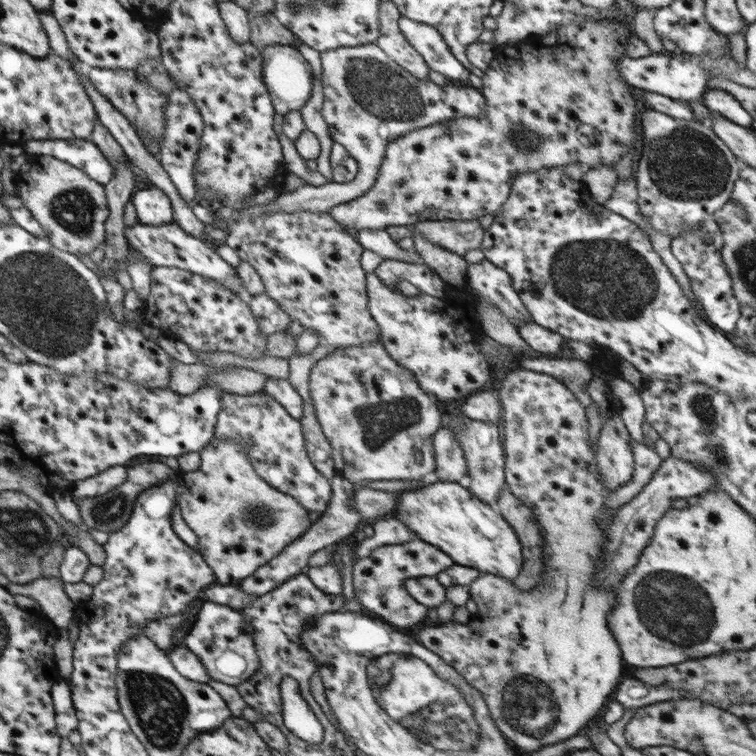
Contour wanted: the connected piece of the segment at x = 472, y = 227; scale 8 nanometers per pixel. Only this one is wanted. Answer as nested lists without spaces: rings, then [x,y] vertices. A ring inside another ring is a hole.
[[[479,219],[416,222],[410,225],[410,230],[460,256],[468,250],[480,249],[485,231]]]

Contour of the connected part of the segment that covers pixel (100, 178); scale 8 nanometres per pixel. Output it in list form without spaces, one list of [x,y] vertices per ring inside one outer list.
[[[82,139],[30,140],[24,144],[30,155],[52,156],[84,170],[92,180],[106,185],[114,178],[114,165],[93,143]]]

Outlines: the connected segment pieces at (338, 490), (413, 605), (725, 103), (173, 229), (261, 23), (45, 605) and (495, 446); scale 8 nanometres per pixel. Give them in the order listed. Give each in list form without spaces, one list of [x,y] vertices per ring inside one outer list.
[[[336,475],[329,482],[332,488],[332,500],[328,502],[328,508],[322,513],[322,516],[310,525],[310,529],[306,533],[302,533],[290,545],[284,547],[280,555],[270,559],[270,561],[254,571],[248,578],[241,580],[238,587],[244,593],[258,597],[274,590],[274,587],[286,582],[286,580],[290,580],[290,578],[297,574],[308,574],[308,560],[313,553],[322,550],[322,548],[326,548],[328,544],[334,546],[344,538],[353,536],[357,530],[357,526],[360,524],[360,520],[363,520],[360,518],[360,514],[356,510],[352,510],[352,506],[350,506],[350,499],[352,499],[352,495],[354,495],[357,488],[346,480],[346,478],[340,477],[339,475]]]
[[[416,537],[405,542],[381,543],[366,559],[356,559],[353,563],[354,596],[366,613],[394,627],[406,628],[424,623],[427,617],[432,616],[432,611],[408,594],[404,581],[408,578],[434,577],[454,564],[448,554],[440,552],[440,548]]]
[[[706,90],[701,97],[702,104],[712,111],[734,124],[749,127],[752,126],[753,118],[747,110],[732,94],[726,90]]]
[[[174,220],[171,223],[158,226],[138,222],[136,225],[125,227],[124,236],[129,247],[128,256],[127,260],[116,265],[116,273],[126,272],[126,264],[130,262],[130,256],[136,256],[136,258],[142,258],[142,262],[146,262],[146,264],[154,262],[153,268],[160,264],[166,267],[189,270],[194,274],[222,283],[238,296],[241,296],[241,294],[248,295],[242,280],[238,278],[236,268],[223,260],[214,249],[207,247],[202,240],[184,232],[182,227],[179,227]]]
[[[248,13],[251,32],[251,42],[258,48],[264,49],[270,45],[295,45],[297,36],[288,30],[273,13],[266,16],[254,16]]]
[[[40,577],[28,584],[10,582],[7,589],[13,596],[18,594],[36,600],[41,612],[58,617],[58,626],[63,630],[67,629],[70,619],[73,619],[75,604],[64,591],[60,578]]]
[[[472,419],[464,420],[456,427],[456,440],[466,454],[467,475],[472,479],[468,490],[493,508],[505,486],[505,451],[500,441],[501,431],[499,424]]]

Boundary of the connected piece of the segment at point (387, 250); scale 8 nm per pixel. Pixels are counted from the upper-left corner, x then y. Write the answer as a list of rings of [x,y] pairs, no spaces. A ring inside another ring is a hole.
[[[384,229],[360,230],[354,232],[357,241],[365,248],[384,259],[392,259],[406,262],[422,262],[422,256],[415,249],[402,249],[397,242]]]

